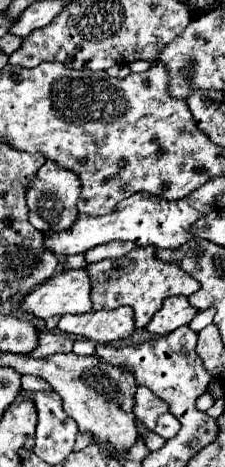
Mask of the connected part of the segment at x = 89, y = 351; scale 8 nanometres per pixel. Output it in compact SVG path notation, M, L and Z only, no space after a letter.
M77 339L73 345L73 353L77 355L93 355L95 353L95 343L89 339Z

